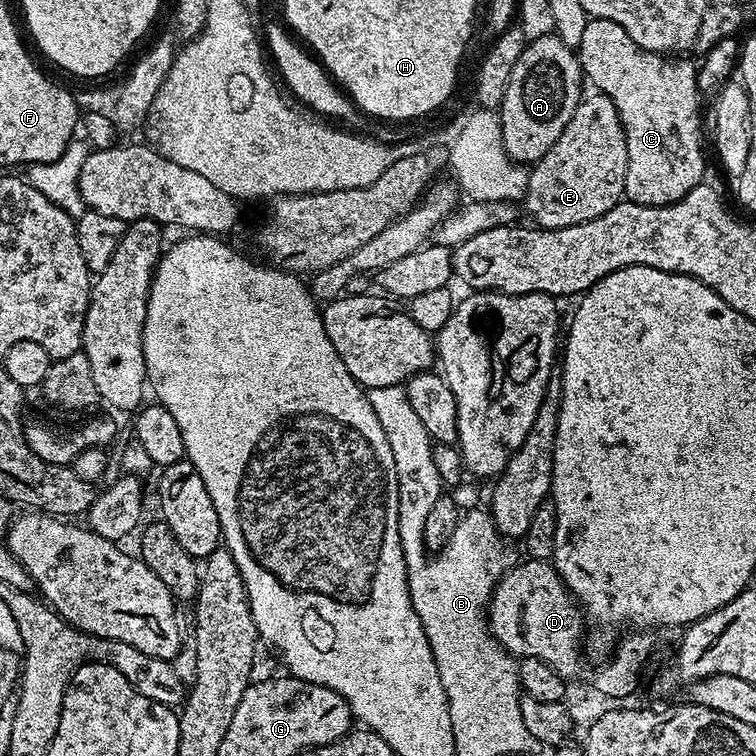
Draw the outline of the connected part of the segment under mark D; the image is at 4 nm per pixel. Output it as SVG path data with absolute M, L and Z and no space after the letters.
M528 558L517 564L515 568L511 568L492 592L492 599L488 605L488 619L492 635L505 652L511 652L517 658L525 656L538 658L554 666L554 670L558 670L558 674L565 678L579 674L582 641L586 636L586 620L575 596L564 584L563 578L556 573L555 564L546 560Z

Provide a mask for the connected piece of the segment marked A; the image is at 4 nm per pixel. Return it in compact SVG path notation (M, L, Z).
M543 36L525 43L514 70L510 70L510 82L498 109L502 142L510 159L521 166L531 166L558 142L558 134L562 134L570 114L580 105L580 80L582 69L577 53L564 45L559 36Z

